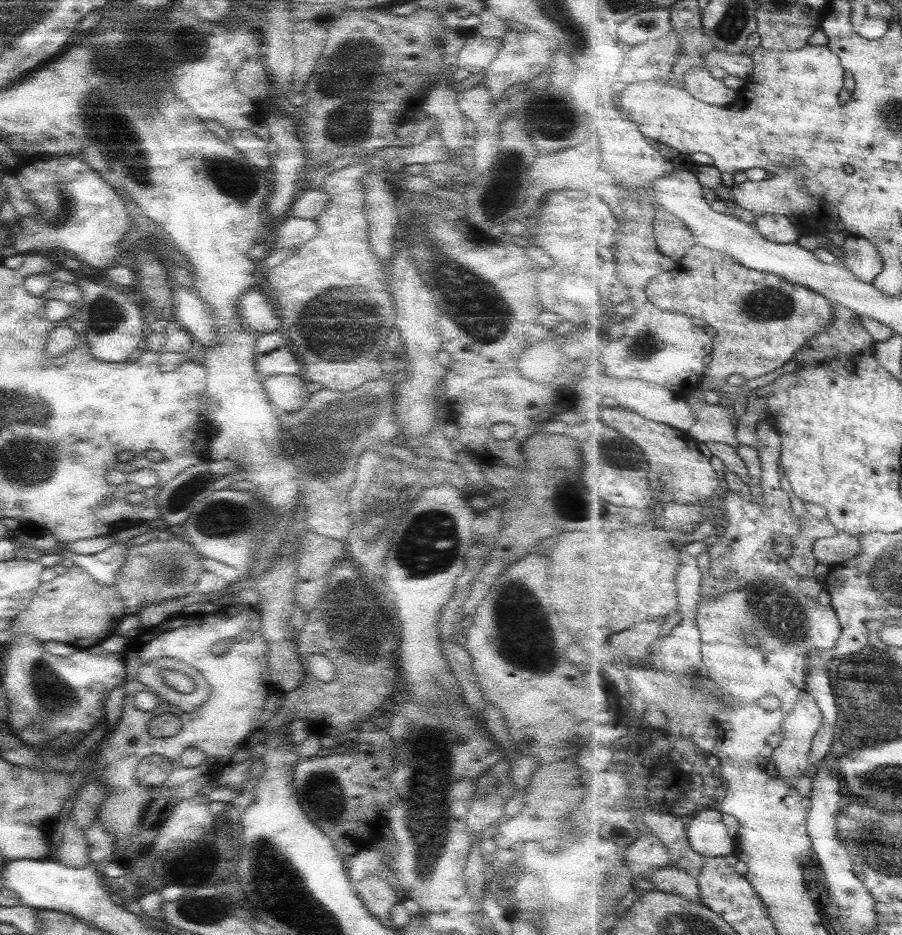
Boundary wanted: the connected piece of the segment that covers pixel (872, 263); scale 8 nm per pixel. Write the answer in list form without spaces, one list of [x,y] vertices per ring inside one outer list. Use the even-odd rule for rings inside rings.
[[[850,236],[842,247],[845,254],[839,263],[852,269],[860,280],[874,283],[877,276],[884,272],[885,258],[880,247],[871,240],[860,236]]]

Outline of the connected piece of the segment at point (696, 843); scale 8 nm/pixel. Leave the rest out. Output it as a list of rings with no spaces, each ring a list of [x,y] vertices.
[[[710,807],[688,822],[689,839],[693,849],[705,857],[734,855],[735,839],[730,837],[720,807]]]

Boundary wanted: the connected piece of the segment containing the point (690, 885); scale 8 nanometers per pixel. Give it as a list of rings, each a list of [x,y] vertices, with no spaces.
[[[671,866],[664,870],[650,872],[644,878],[652,882],[658,891],[675,893],[678,896],[686,897],[687,900],[704,904],[700,880],[677,867]]]

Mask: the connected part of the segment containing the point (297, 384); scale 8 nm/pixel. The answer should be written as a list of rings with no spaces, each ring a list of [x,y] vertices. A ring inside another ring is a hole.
[[[277,374],[265,377],[263,382],[273,407],[279,413],[296,412],[304,408],[312,396],[307,388],[309,383],[300,374]]]

